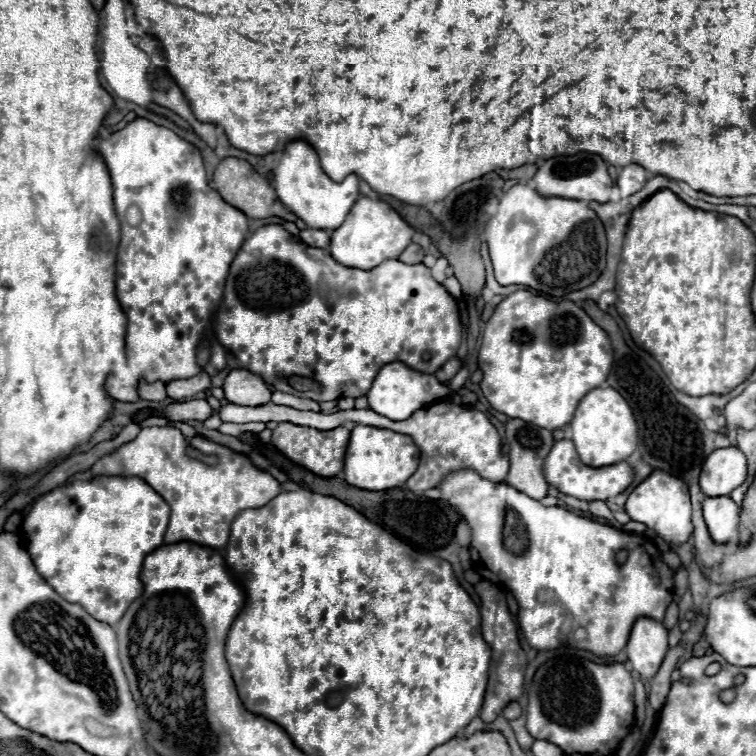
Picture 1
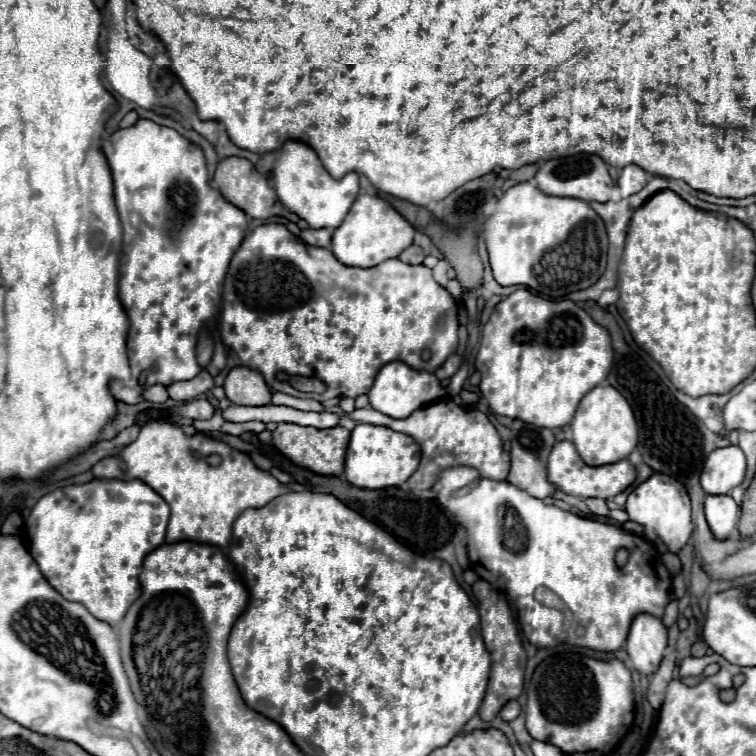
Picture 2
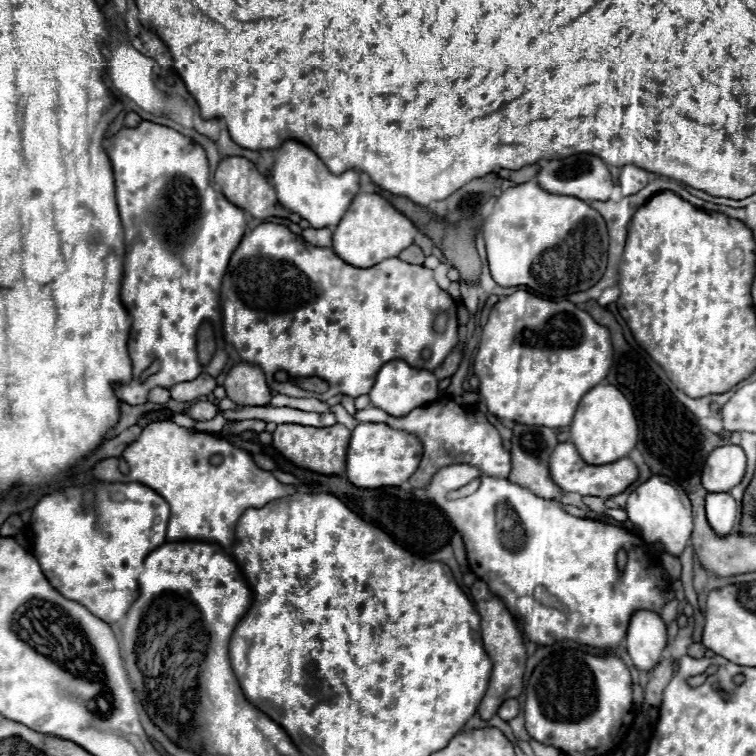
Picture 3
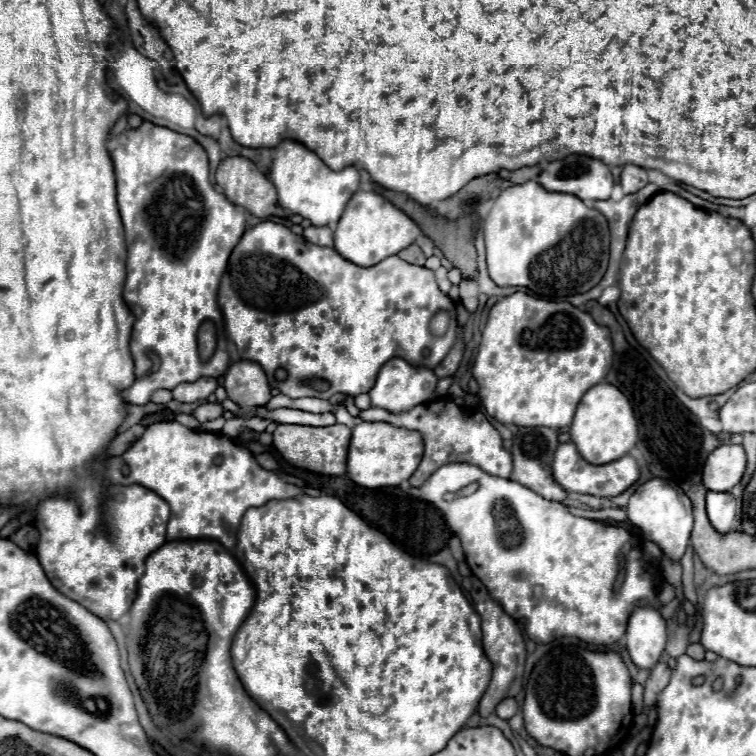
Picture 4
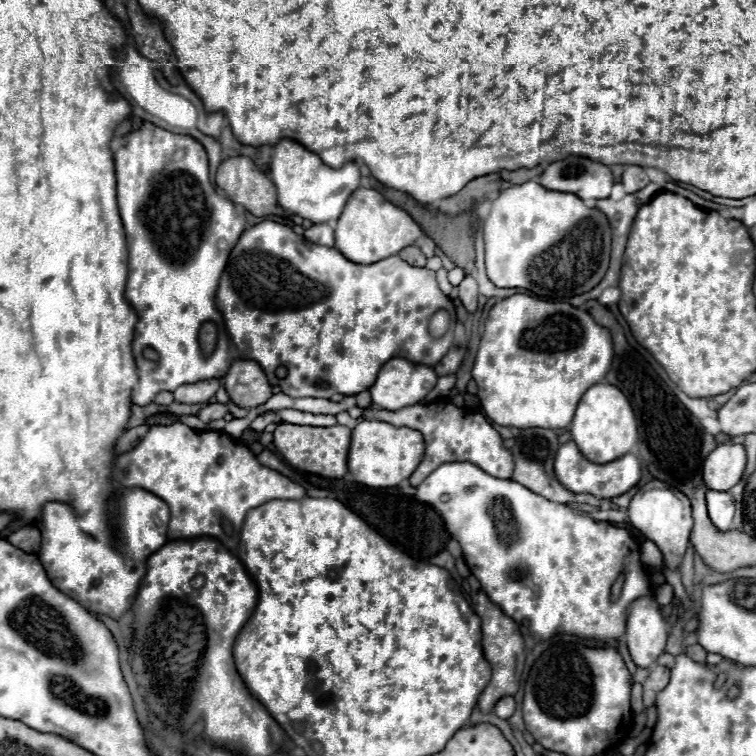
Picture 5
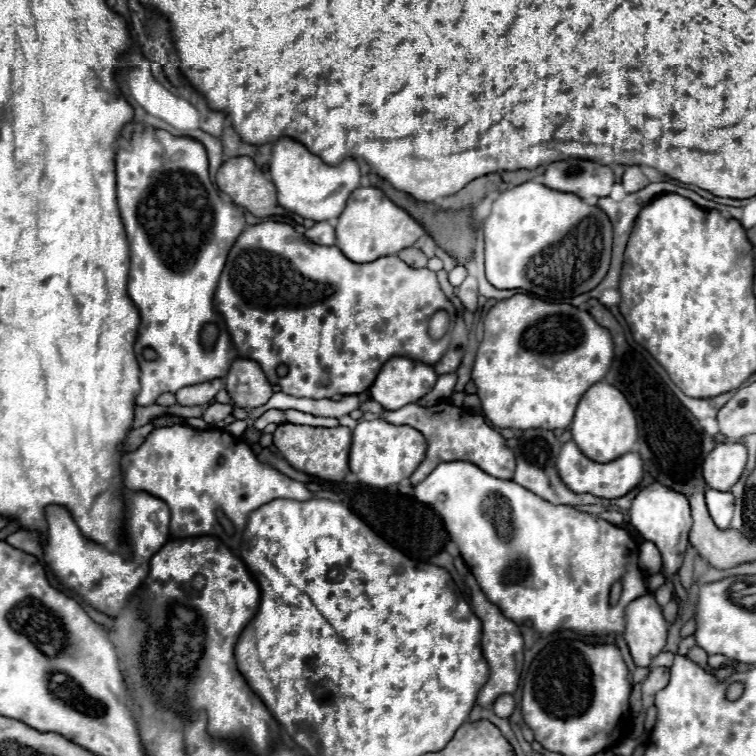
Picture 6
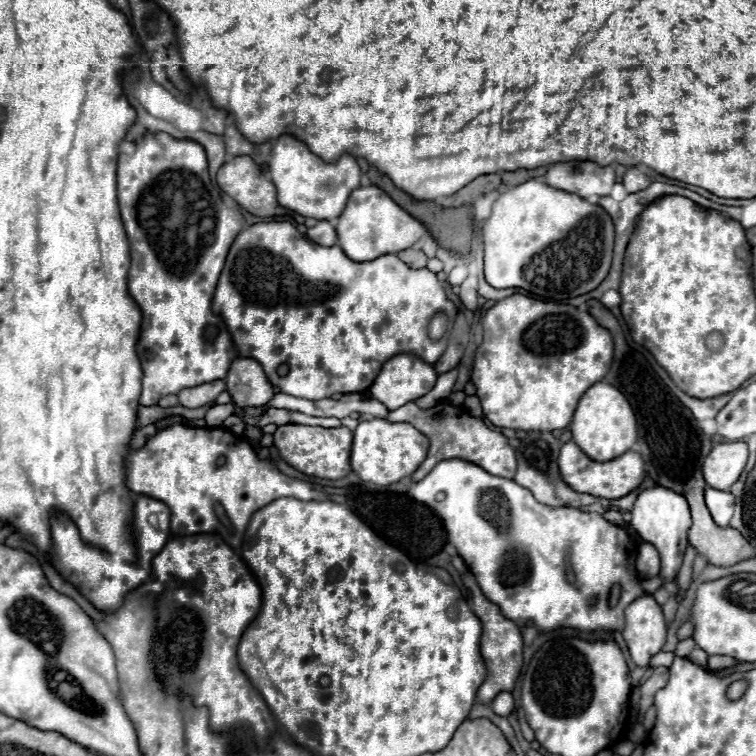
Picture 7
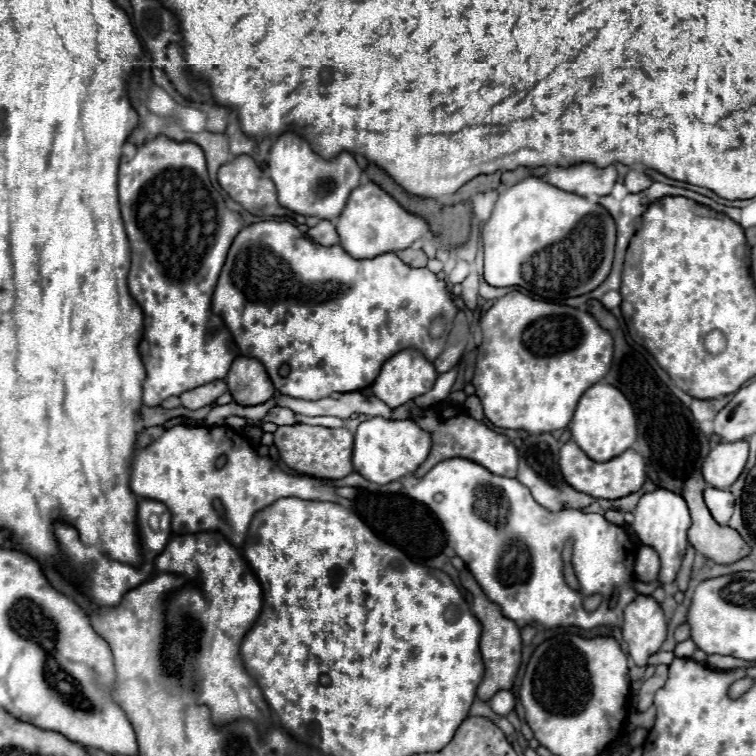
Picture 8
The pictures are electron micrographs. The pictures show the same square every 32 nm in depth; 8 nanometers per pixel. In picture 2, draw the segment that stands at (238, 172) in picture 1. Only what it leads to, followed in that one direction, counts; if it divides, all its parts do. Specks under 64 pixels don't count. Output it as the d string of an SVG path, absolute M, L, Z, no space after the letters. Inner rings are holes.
M230 156L230 158L224 158L220 160L216 172L214 172L214 184L216 188L220 190L220 194L230 202L234 204L236 208L244 210L250 218L270 218L270 216L290 216L292 222L298 222L298 216L294 216L292 212L288 212L276 198L276 192L274 188L268 186L266 178L262 174L256 172L256 168L244 160L244 158L236 158L236 156Z

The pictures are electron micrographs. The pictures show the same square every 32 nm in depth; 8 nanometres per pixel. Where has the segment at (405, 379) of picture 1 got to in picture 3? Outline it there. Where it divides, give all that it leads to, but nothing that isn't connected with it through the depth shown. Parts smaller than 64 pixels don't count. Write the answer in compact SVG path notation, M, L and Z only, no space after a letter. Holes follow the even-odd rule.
M390 360L388 364L384 364L376 376L376 382L372 386L372 390L368 392L370 396L370 404L374 408L384 410L390 416L406 416L410 414L414 408L420 408L436 398L442 396L442 392L438 390L438 378L428 372L428 370L416 370L412 366L408 366L402 360Z

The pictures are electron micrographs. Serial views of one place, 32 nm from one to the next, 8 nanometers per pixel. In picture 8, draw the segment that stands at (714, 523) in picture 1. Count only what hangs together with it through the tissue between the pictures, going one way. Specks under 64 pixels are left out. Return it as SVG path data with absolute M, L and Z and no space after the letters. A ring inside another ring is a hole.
M706 488L704 490L704 500L706 506L710 508L714 520L720 526L726 526L728 520L732 518L732 510L734 510L734 496L728 490L718 490L718 488Z

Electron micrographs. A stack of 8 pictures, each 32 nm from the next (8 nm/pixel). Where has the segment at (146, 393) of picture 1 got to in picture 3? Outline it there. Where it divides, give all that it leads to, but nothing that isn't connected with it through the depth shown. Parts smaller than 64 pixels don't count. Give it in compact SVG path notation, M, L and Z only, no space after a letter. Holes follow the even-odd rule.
M156 386L156 388L152 388L152 390L148 392L148 402L154 402L154 404L164 404L164 402L168 402L168 400L170 400L170 392L168 392L166 388Z

